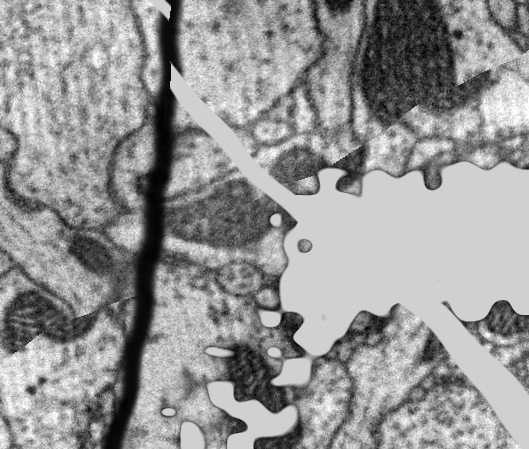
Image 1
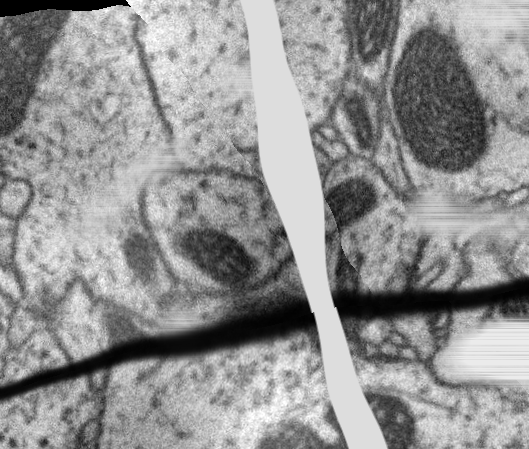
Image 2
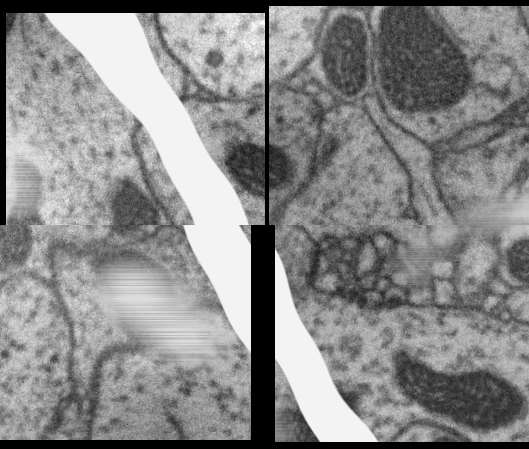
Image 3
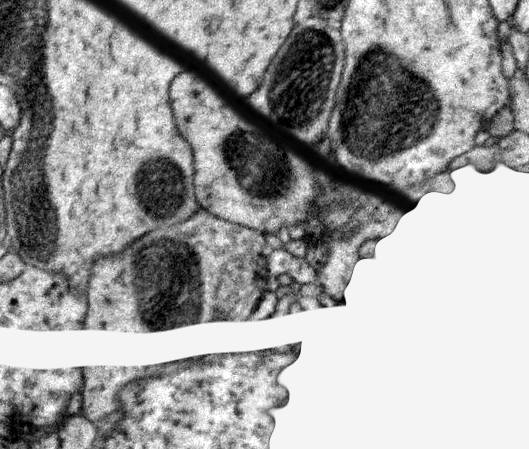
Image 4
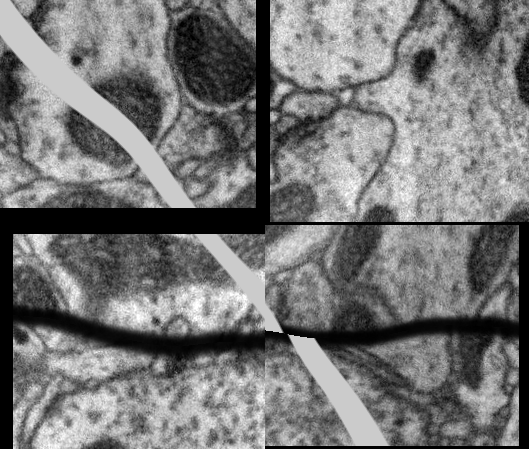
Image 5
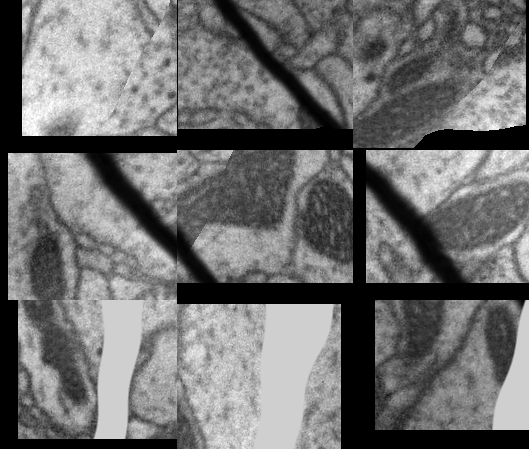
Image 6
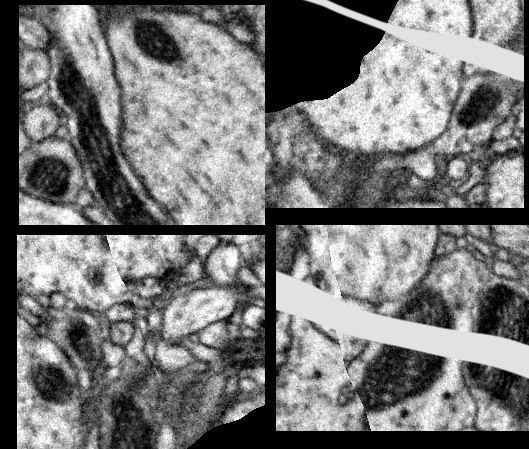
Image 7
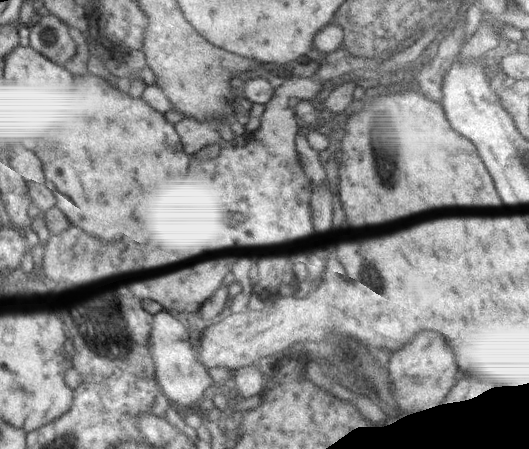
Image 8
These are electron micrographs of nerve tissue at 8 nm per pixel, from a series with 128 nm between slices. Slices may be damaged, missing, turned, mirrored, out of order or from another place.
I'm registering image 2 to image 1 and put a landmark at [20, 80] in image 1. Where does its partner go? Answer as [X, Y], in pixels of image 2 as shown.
[35, 132]

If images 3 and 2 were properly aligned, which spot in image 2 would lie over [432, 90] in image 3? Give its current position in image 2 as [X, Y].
[443, 155]

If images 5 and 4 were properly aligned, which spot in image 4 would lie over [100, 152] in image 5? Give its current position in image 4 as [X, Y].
[396, 151]

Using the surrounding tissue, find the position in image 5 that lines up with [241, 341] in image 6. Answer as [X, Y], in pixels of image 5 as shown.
[445, 205]

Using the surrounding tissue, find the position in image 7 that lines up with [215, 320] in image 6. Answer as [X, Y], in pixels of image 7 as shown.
[132, 124]

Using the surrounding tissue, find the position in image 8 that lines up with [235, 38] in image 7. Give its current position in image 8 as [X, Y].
[333, 157]

